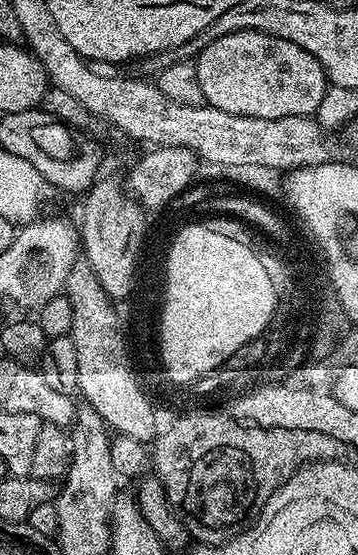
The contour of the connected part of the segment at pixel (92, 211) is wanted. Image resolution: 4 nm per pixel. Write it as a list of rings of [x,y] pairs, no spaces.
[[[95,181],[85,195],[86,203],[82,206],[82,226],[80,225],[80,246],[86,249],[85,265],[92,272],[96,272],[103,282],[103,286],[111,294],[126,294],[130,283],[131,266],[134,262],[138,239],[146,238],[147,211],[128,196],[114,182]]]

